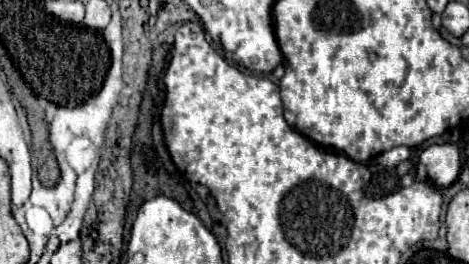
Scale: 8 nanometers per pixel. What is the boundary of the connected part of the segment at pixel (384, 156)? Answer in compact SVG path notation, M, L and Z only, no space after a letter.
M400 146L380 154L378 161L388 169L395 169L400 162L410 159L411 155L412 148Z

